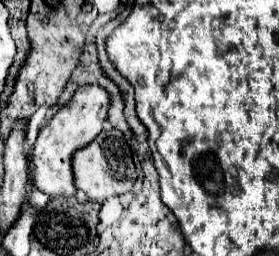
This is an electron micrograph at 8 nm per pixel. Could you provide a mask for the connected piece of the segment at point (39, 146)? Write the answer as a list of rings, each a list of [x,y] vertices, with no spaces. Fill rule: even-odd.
[[[81,86],[69,104],[59,108],[59,112],[51,118],[51,122],[39,130],[33,148],[33,186],[51,198],[75,196],[77,188],[73,184],[71,172],[71,156],[75,150],[87,146],[95,140],[95,136],[103,130],[103,122],[107,120],[109,94],[101,86]]]

